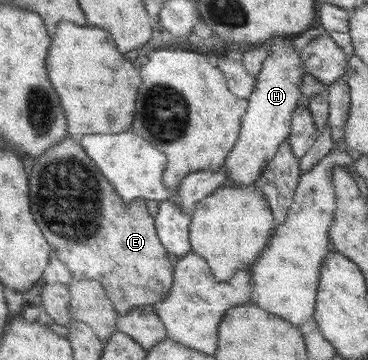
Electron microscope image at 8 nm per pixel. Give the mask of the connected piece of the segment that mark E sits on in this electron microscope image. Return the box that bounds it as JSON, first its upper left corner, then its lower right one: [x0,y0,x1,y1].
[31,137,176,315]

